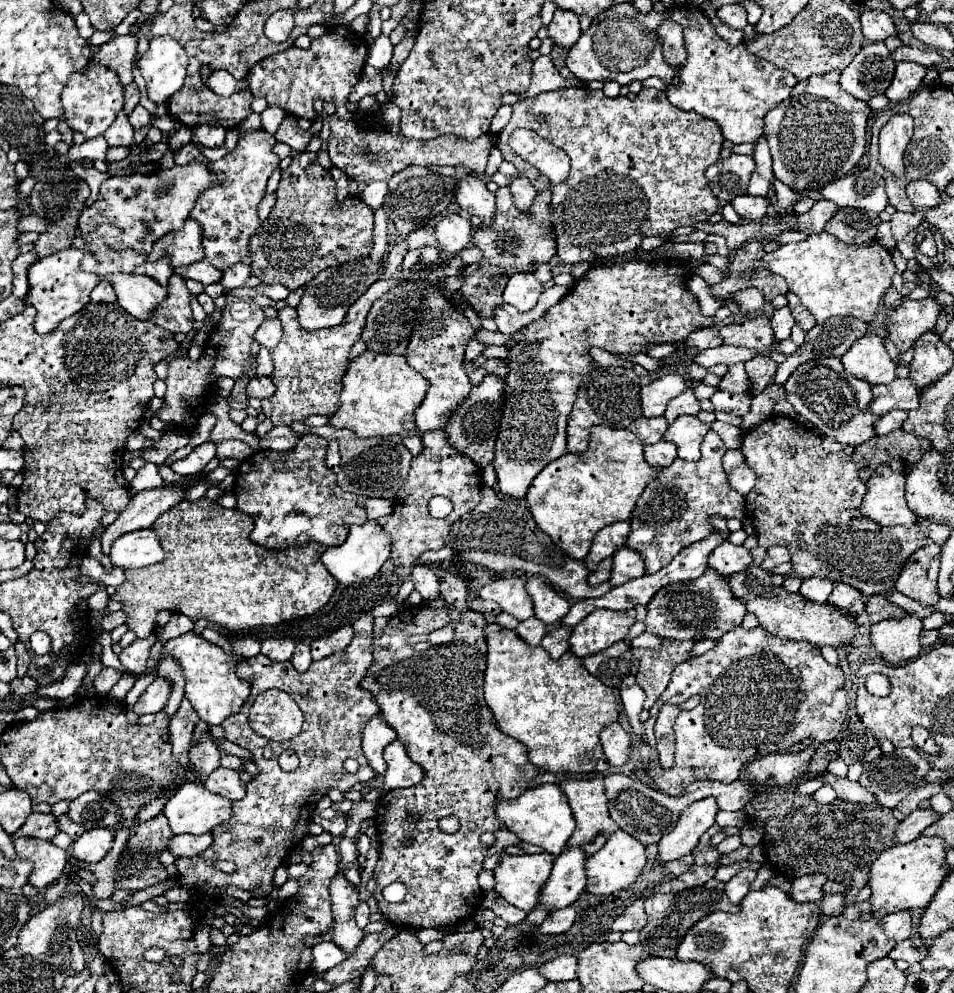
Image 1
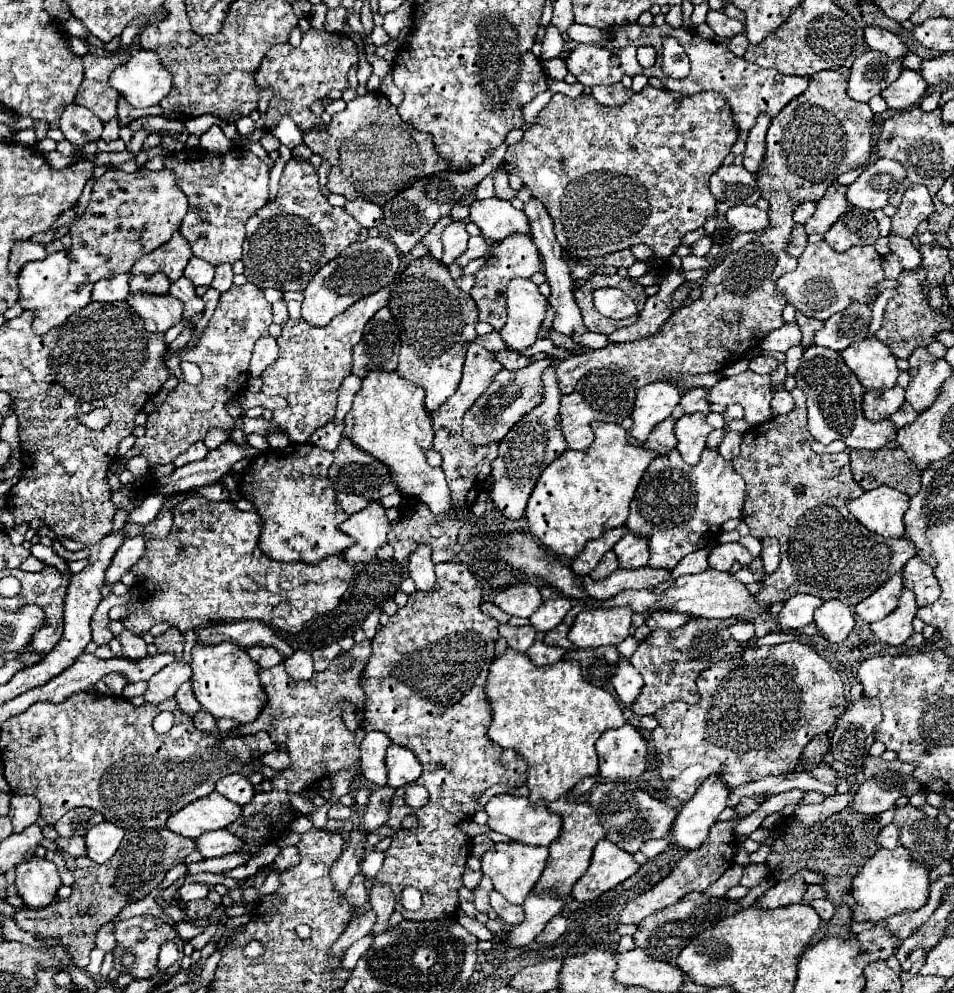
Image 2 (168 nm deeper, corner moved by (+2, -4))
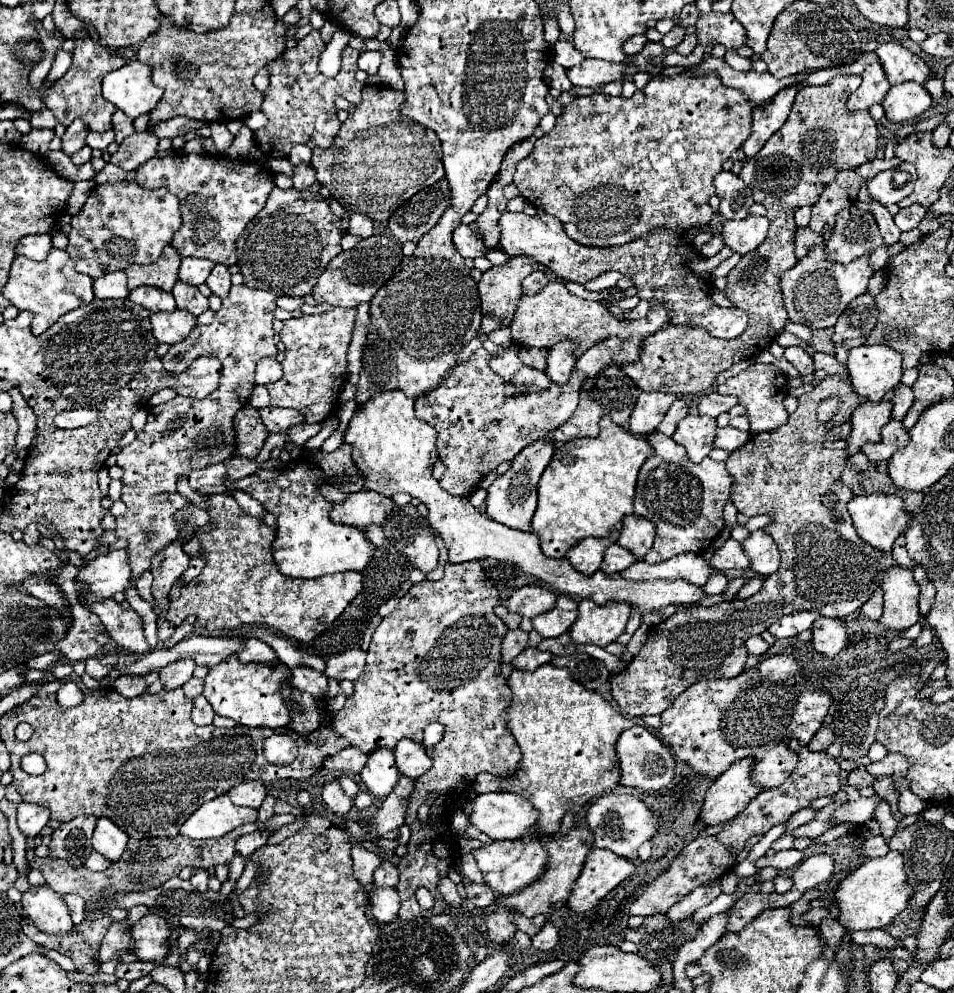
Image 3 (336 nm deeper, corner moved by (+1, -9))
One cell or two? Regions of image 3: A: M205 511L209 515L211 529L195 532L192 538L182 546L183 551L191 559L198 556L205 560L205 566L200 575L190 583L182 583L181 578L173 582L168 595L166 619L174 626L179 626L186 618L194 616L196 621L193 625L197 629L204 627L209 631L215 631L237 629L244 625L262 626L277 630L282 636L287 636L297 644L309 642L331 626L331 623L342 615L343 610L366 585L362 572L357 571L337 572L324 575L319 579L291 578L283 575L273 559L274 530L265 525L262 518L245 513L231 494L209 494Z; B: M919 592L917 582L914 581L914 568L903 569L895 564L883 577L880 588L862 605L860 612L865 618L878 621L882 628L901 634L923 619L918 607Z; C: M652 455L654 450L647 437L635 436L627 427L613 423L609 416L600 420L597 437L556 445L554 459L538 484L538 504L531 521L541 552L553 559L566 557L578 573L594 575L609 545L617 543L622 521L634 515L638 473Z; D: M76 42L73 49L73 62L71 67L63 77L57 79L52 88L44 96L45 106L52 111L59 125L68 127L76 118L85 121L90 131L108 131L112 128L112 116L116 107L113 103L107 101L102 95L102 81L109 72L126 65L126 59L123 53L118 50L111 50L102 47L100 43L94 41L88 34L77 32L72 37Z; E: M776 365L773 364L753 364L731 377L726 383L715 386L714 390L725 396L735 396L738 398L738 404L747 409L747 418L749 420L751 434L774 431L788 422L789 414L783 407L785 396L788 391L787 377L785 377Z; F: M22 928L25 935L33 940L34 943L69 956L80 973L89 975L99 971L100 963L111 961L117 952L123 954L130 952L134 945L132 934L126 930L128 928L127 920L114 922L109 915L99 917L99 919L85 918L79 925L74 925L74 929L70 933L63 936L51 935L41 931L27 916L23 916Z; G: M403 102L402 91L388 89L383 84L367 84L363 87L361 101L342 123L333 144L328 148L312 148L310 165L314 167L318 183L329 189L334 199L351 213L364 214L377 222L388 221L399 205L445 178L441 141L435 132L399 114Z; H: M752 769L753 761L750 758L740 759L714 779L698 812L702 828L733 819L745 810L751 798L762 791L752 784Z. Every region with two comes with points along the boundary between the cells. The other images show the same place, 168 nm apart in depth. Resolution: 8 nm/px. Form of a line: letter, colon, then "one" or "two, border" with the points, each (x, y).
A: one
B: two, border (881, 587), (883, 602), (882, 612), (878, 620)
C: two, border (619, 532), (615, 529), (604, 537), (589, 536), (582, 538), (565, 554), (566, 556)
D: one
E: one
F: two, border (113, 921), (106, 930), (98, 948), (97, 959), (100, 962)
G: one
H: one

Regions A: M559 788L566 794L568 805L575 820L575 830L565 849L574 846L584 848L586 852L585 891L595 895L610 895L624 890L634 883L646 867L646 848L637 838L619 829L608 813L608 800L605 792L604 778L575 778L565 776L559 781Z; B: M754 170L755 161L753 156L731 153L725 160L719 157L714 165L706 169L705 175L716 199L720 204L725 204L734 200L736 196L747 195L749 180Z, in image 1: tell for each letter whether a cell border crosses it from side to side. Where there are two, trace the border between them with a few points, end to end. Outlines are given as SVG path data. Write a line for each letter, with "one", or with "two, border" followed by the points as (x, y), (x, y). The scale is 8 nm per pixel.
A: two, border (619, 829), (605, 841), (600, 849), (587, 857)
B: one

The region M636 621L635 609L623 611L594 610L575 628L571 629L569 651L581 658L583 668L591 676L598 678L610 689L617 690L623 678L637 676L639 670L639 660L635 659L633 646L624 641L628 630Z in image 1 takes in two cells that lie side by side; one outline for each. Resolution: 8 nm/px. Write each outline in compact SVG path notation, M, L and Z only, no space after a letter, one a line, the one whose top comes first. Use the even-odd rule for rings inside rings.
M594 610L571 629L570 652L586 658L602 652L618 641L625 640L632 624L637 621L636 610Z
M624 640L612 644L602 652L582 658L581 661L591 676L613 690L618 689L623 678L637 676L639 670L639 660L635 659L633 646Z

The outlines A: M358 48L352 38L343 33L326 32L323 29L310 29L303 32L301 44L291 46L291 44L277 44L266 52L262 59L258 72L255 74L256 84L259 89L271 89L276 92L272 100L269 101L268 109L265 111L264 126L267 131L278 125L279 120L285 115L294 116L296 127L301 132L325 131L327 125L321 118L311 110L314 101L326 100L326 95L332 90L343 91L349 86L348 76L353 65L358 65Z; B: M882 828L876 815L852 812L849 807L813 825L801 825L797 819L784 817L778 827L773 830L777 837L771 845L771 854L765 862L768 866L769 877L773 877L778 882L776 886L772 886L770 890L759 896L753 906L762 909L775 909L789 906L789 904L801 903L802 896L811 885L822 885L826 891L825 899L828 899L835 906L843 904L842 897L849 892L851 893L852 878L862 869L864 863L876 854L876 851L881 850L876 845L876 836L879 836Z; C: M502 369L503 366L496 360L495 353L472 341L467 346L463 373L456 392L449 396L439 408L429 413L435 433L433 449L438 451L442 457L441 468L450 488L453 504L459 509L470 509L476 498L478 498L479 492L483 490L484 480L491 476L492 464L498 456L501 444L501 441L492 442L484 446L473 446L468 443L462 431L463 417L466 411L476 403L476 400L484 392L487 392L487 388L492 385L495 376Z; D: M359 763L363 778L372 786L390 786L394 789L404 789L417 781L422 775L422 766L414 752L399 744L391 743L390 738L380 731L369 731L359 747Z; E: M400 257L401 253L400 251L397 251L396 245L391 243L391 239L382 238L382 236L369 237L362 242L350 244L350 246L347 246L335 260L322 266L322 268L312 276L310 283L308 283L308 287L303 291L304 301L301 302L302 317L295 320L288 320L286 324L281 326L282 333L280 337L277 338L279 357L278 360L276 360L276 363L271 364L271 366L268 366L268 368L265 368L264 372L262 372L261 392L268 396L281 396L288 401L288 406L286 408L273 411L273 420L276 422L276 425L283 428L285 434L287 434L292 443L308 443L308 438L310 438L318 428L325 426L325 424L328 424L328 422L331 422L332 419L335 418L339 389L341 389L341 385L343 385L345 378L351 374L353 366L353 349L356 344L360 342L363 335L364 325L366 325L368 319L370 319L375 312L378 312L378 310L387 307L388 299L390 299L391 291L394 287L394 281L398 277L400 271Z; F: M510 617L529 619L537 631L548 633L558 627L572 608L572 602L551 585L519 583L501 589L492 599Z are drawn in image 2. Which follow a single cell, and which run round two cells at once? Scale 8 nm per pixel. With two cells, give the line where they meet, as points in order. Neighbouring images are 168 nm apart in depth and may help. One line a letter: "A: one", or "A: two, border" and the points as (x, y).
A: one
B: two, border (778, 881), (790, 877), (800, 869), (809, 869), (818, 871), (823, 876), (822, 884)
C: one
D: two, border (391, 743), (386, 749), (384, 756), (387, 784)
E: two, border (393, 282), (358, 299), (325, 325), (313, 325), (303, 317), (301, 318)
F: two, border (540, 586), (539, 592), (542, 600), (528, 618)

